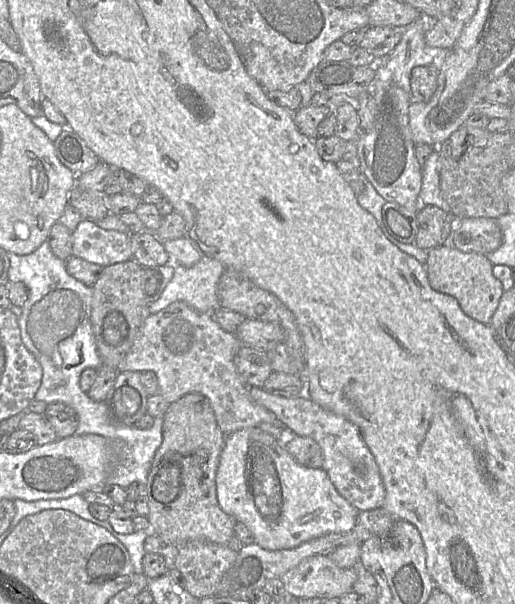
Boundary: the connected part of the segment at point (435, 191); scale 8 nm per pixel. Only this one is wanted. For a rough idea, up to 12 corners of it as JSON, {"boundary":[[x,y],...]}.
{"boundary":[[436,148],[422,167],[420,205],[445,212],[450,206],[441,195]]}

